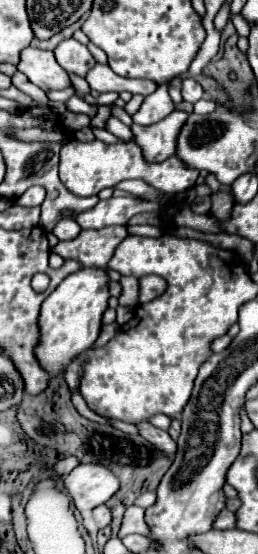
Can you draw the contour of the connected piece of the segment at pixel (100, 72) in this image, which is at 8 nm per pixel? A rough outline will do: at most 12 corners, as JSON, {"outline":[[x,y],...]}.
{"outline":[[96,64],[88,76],[92,90],[152,94],[150,80],[118,76],[110,66]]}

